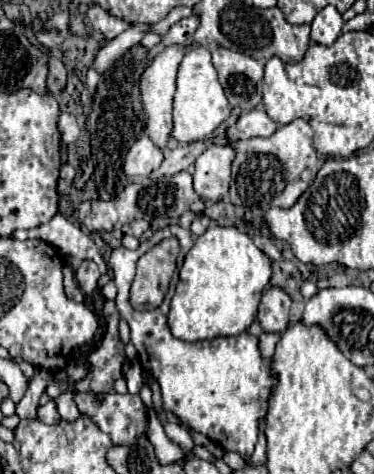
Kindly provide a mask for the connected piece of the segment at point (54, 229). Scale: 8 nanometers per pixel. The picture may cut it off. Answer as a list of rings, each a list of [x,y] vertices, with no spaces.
[[[60,213],[50,223],[44,223],[40,227],[36,227],[36,229],[28,229],[24,235],[48,241],[58,251],[62,251],[66,255],[72,255],[72,257],[76,257],[80,261],[82,259],[92,259],[92,261],[96,261],[100,265],[102,273],[106,273],[106,269],[108,269],[104,259],[100,257],[100,251],[98,251],[96,243],[80,227],[72,225]]]

